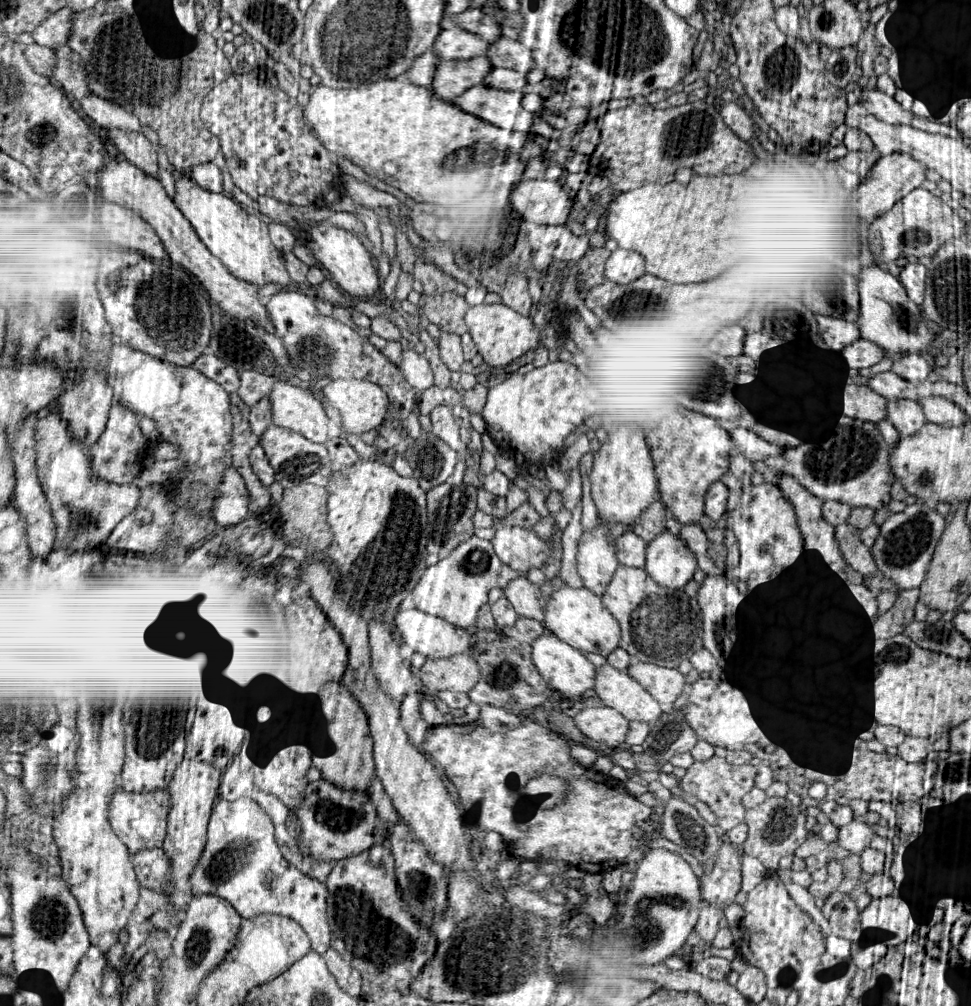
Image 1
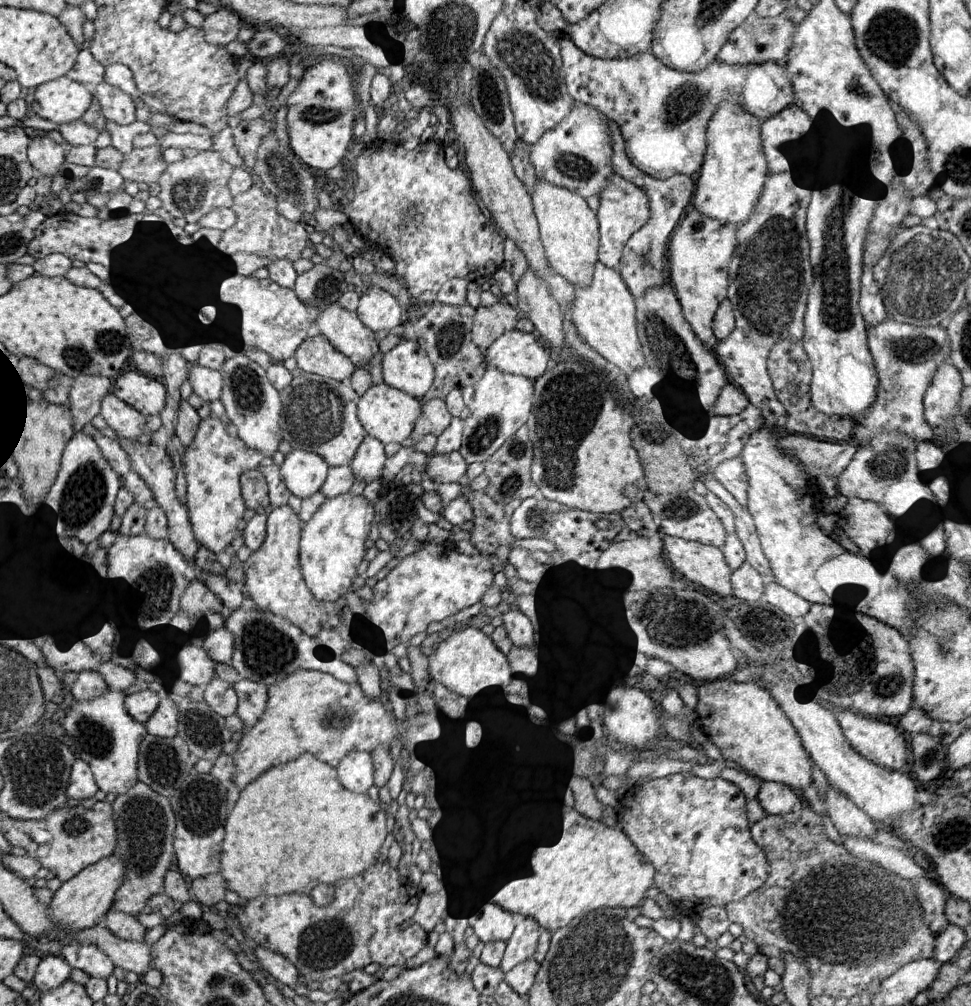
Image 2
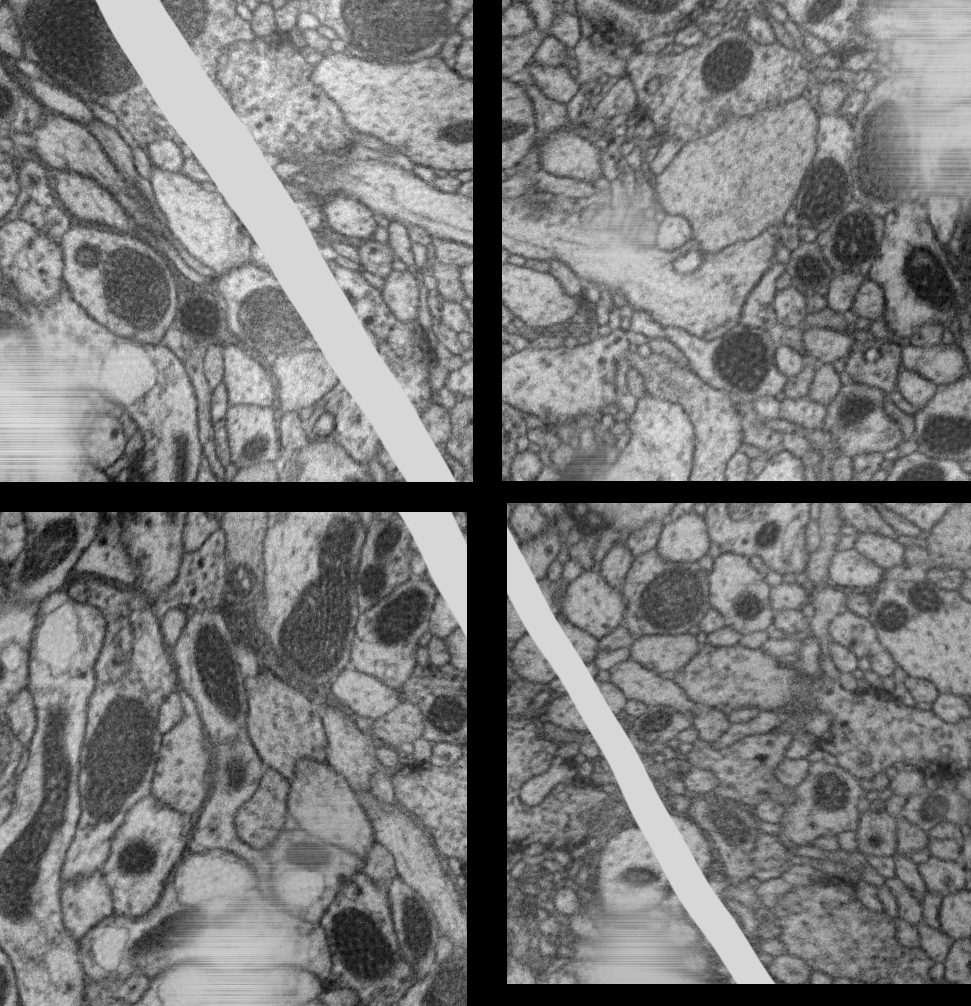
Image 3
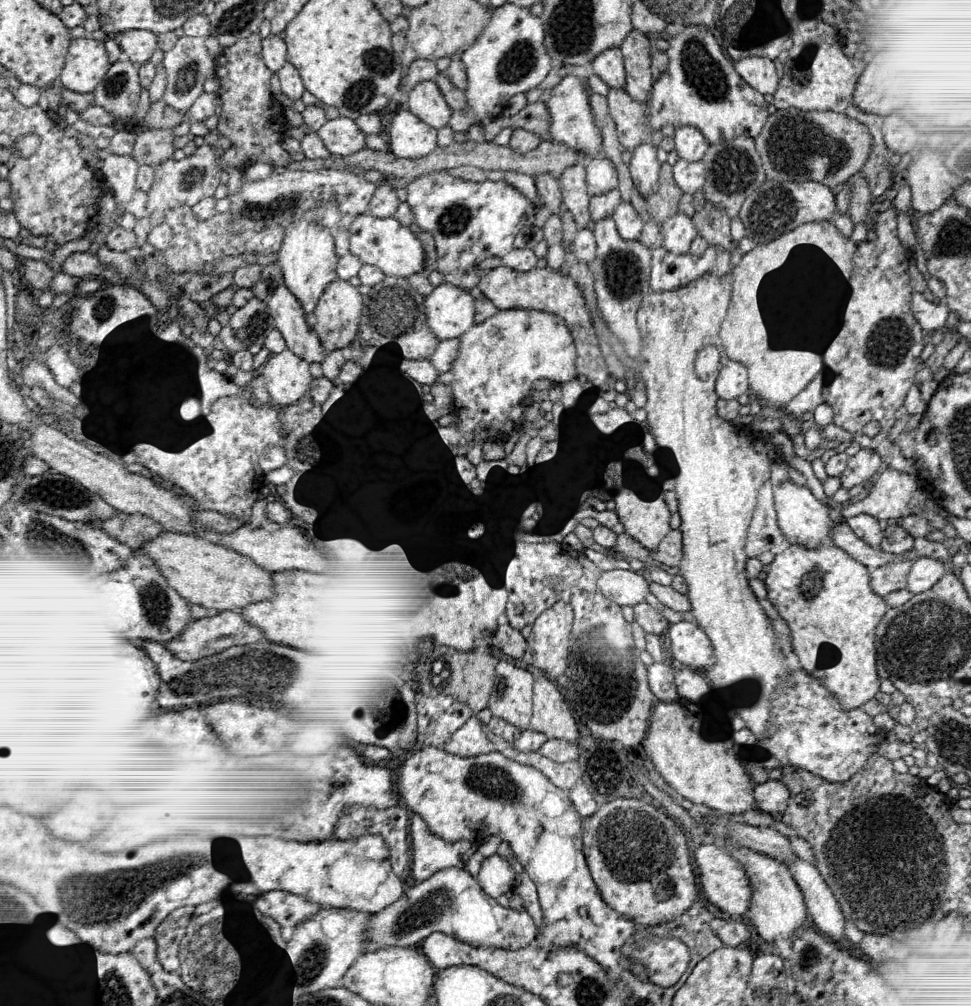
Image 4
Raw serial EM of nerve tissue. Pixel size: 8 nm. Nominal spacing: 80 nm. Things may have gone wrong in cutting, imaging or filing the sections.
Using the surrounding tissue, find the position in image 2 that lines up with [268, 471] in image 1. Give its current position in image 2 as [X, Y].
[712, 504]

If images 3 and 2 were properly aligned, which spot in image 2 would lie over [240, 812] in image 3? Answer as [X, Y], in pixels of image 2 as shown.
[642, 218]

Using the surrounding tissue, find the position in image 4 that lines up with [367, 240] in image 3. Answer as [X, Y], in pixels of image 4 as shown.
[668, 628]

